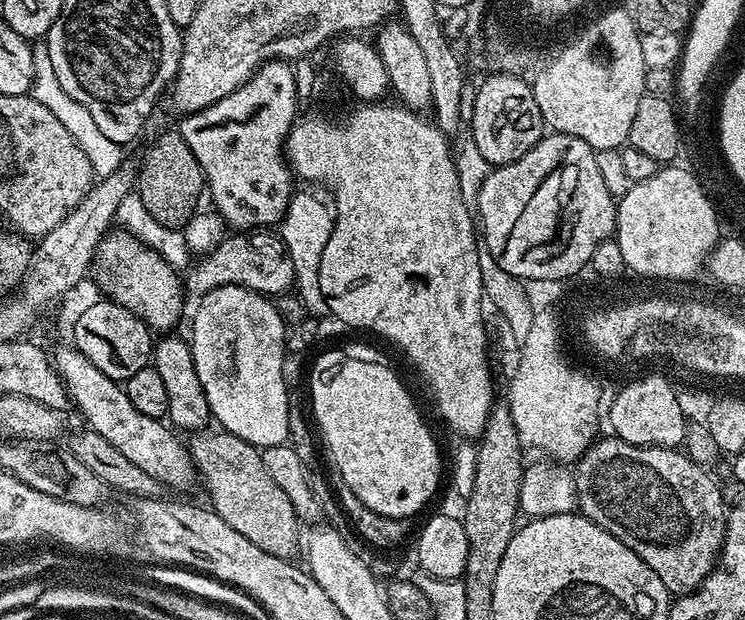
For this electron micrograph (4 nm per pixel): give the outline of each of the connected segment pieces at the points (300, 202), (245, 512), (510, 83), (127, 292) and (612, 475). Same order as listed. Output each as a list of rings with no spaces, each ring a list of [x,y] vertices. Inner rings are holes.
[[[297,191],[278,225],[283,251],[294,266],[294,292],[308,308],[309,313],[316,318],[329,315],[328,303],[324,300],[318,282],[318,262],[322,262],[322,250],[326,250],[326,242],[330,242],[334,219],[333,209],[325,204],[308,192]]]
[[[197,431],[193,435],[196,437],[192,441],[189,439],[186,444],[188,453],[192,455],[192,463],[196,465],[199,483],[202,488],[204,484],[209,498],[212,499],[210,501],[212,511],[220,515],[222,522],[226,522],[234,530],[238,530],[238,534],[242,534],[242,538],[250,538],[250,542],[254,542],[254,546],[266,550],[266,554],[274,554],[283,560],[295,557],[296,543],[299,540],[301,543],[302,540],[301,525],[298,523],[294,506],[290,506],[290,498],[286,498],[286,494],[282,494],[282,490],[274,483],[274,478],[270,478],[266,466],[262,466],[261,449],[229,432],[212,431]]]
[[[502,71],[486,75],[488,77],[481,82],[480,89],[477,90],[476,97],[472,100],[472,137],[470,140],[478,146],[479,153],[491,166],[509,164],[522,158],[522,154],[526,154],[526,150],[534,147],[546,134],[546,125],[538,110],[538,102],[534,102],[531,83],[516,75]]]
[[[109,231],[96,247],[94,276],[96,272],[96,280],[104,291],[101,293],[115,304],[126,306],[126,310],[142,318],[153,330],[175,329],[172,327],[179,322],[180,311],[184,308],[185,293],[182,291],[181,277],[179,280],[175,270],[154,249],[147,248],[128,232],[116,231]]]
[[[608,434],[605,440],[594,439],[575,461],[576,507],[580,515],[614,534],[622,546],[630,546],[630,550],[662,578],[662,586],[666,586],[669,593],[691,592],[716,567],[720,547],[724,544],[724,496],[707,474],[684,450],[643,448]]]

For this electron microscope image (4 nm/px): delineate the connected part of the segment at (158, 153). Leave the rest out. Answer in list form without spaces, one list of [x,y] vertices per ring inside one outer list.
[[[178,130],[162,133],[145,154],[144,162],[139,163],[135,191],[138,196],[140,192],[140,204],[148,211],[149,218],[157,220],[164,228],[183,229],[197,215],[196,203],[205,188],[198,158],[194,158],[194,150],[186,146],[186,138]]]

